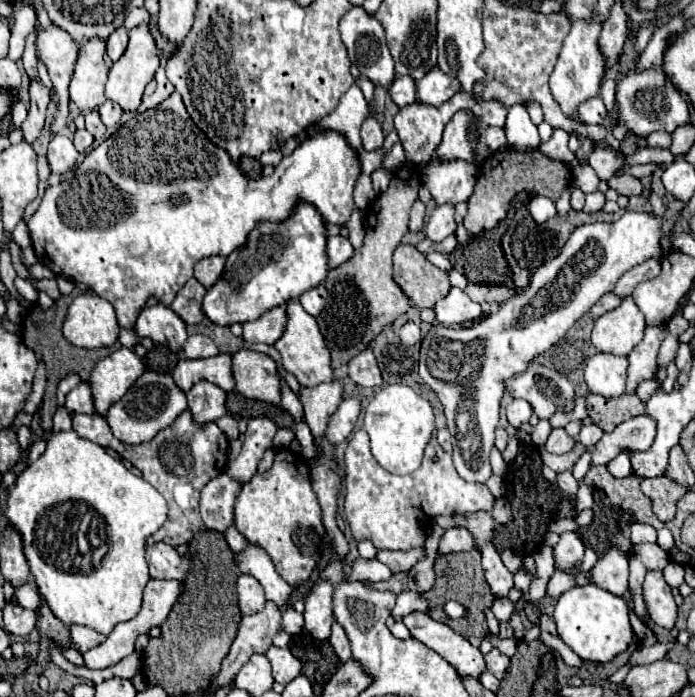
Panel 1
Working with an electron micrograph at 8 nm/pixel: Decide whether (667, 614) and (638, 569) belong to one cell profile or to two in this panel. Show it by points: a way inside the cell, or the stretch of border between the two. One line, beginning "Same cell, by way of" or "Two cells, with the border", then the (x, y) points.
Two cells, with the border (650, 620), (649, 610), (642, 592), (643, 581), (645, 580), (647, 571), (657, 570), (663, 572)

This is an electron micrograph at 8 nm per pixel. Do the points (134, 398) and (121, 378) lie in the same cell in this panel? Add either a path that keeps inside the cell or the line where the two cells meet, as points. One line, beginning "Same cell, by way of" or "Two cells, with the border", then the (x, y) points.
Two cells, with the border (105, 416), (107, 409), (113, 403), (119, 401), (127, 393), (129, 387), (147, 369)

